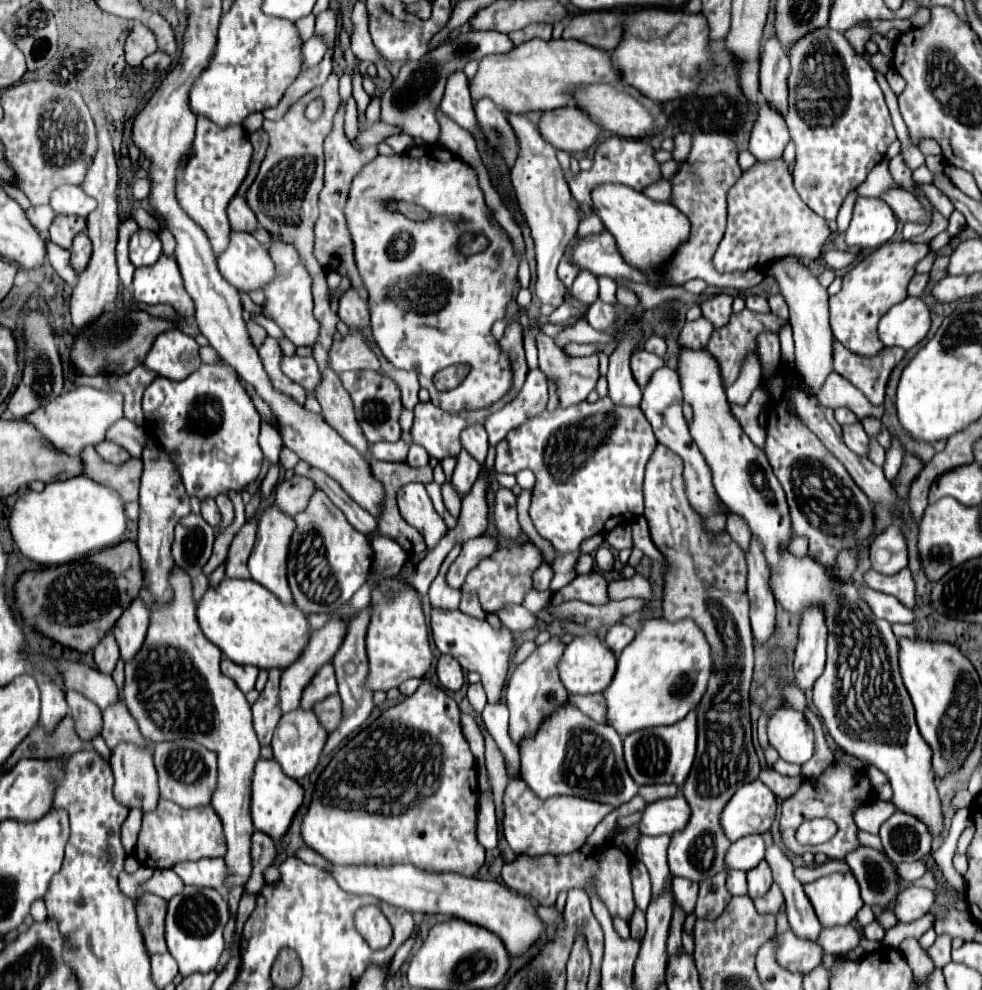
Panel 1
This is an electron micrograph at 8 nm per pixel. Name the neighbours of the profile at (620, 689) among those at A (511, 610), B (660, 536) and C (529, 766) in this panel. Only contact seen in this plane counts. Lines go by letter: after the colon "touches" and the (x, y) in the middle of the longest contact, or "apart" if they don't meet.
A: apart
B: touches (707, 644)
C: touches (614, 729)

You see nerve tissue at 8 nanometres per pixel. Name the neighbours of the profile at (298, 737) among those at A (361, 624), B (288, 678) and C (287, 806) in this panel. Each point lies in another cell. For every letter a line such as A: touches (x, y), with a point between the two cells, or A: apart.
A: touches (325, 742)
B: touches (290, 712)
C: touches (283, 771)

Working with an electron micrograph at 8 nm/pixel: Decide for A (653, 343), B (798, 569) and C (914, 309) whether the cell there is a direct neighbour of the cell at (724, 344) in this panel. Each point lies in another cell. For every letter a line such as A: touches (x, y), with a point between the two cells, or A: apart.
A: apart
B: touches (715, 360)
C: apart

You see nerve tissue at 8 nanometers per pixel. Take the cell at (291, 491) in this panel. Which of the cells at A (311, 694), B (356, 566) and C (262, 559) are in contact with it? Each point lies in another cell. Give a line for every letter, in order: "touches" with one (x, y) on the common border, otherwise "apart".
A: apart
B: touches (306, 504)
C: touches (282, 511)

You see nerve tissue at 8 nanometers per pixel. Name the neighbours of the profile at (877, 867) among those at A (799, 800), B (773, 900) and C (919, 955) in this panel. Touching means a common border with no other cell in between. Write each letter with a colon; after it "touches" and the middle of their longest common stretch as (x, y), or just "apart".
A: touches (850, 851)
B: apart
C: apart

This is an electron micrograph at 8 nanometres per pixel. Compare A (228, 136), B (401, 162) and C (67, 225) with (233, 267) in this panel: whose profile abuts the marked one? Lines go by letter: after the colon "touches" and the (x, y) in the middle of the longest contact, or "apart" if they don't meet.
A: touches (227, 242)
B: apart
C: apart

